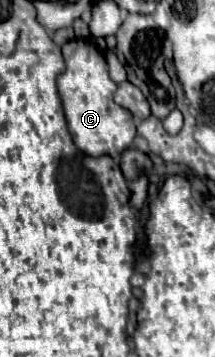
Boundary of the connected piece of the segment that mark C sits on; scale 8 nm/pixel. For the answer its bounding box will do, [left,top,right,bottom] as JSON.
[57,39,135,159]

